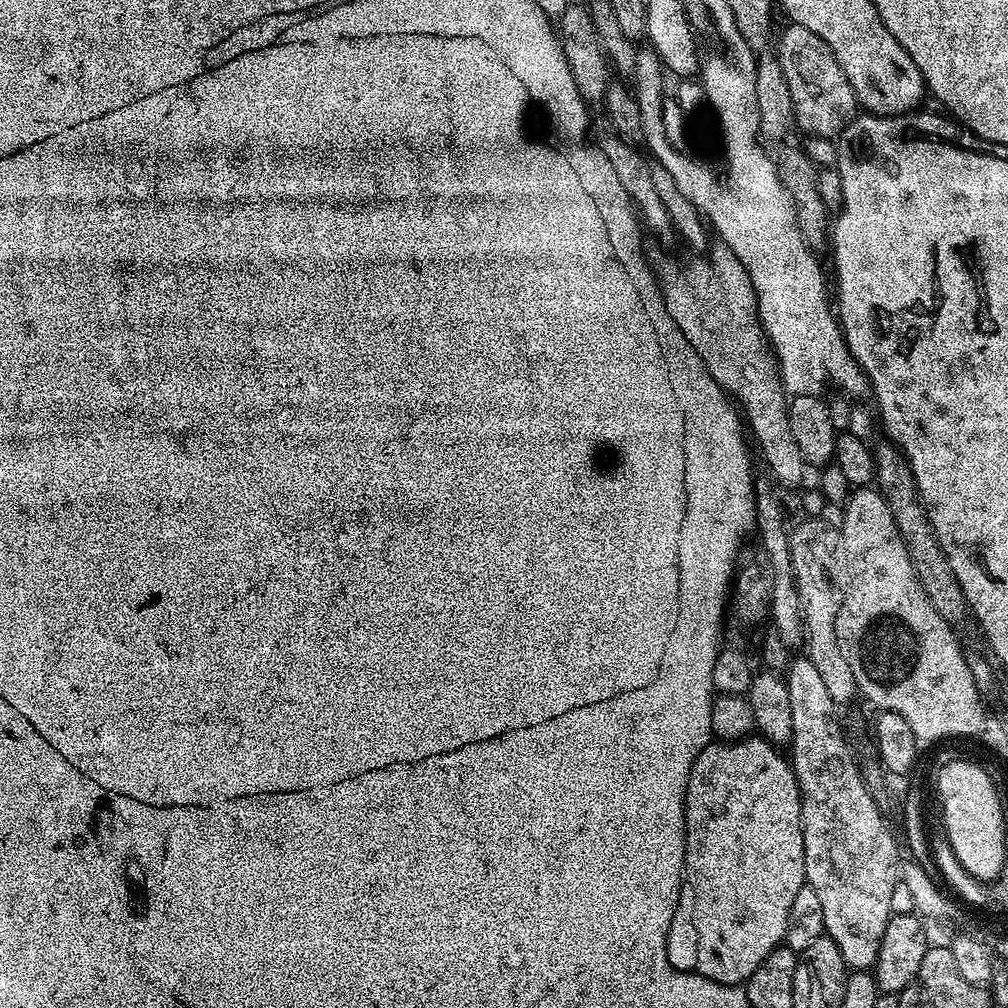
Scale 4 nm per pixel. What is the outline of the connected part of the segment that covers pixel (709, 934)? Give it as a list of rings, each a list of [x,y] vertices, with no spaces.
[[[753,734],[743,740],[731,742],[709,742],[698,754],[690,770],[690,782],[684,803],[684,829],[686,850],[684,851],[684,874],[687,891],[692,891],[692,912],[696,915],[696,964],[695,971],[719,984],[743,985],[762,966],[764,959],[781,947],[786,934],[786,922],[790,918],[790,906],[798,890],[805,884],[804,878],[804,831],[802,830],[802,806],[799,784],[789,757],[770,741]]]

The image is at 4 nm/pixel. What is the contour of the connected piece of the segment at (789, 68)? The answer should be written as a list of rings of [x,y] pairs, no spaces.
[[[789,23],[788,29],[775,41],[774,55],[782,66],[782,74],[786,74],[786,86],[790,86],[790,98],[794,98],[796,123],[801,133],[811,136],[836,138],[846,125],[858,115],[858,101],[842,66],[838,66],[838,58],[818,38],[806,30],[806,26]]]

